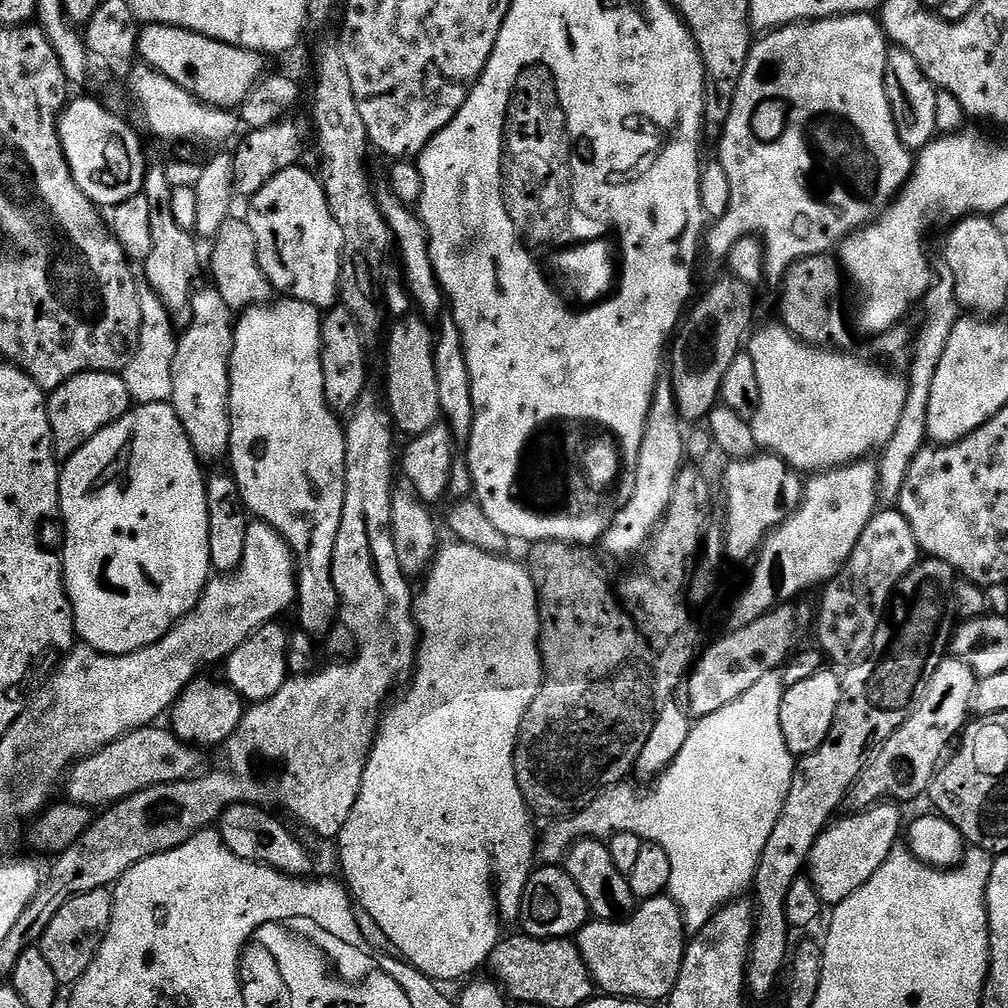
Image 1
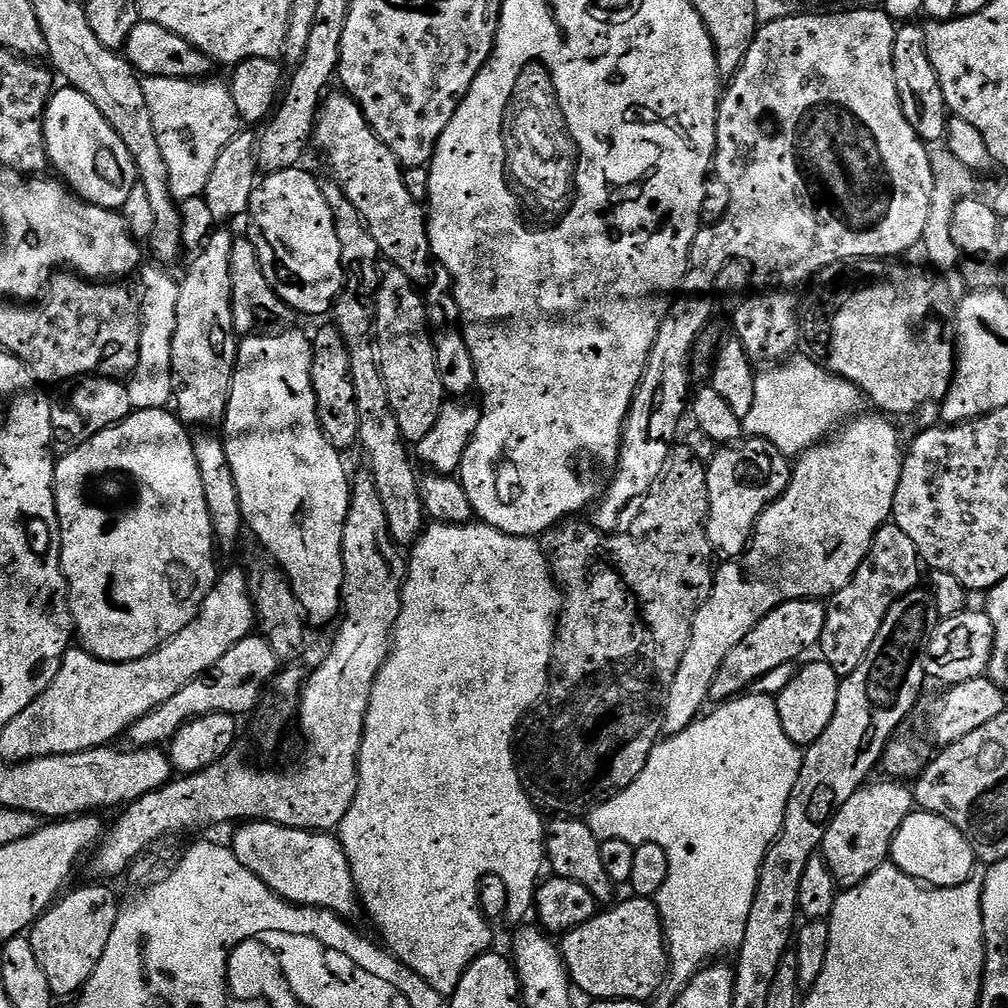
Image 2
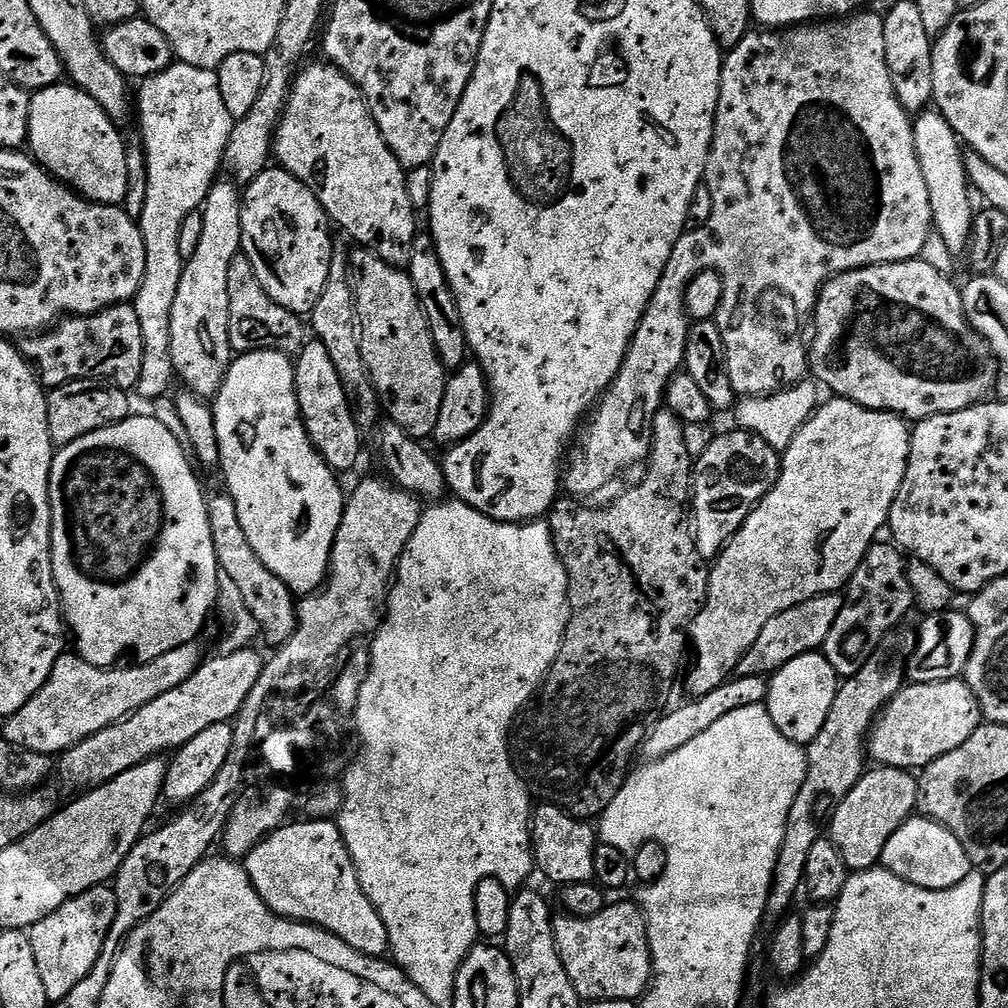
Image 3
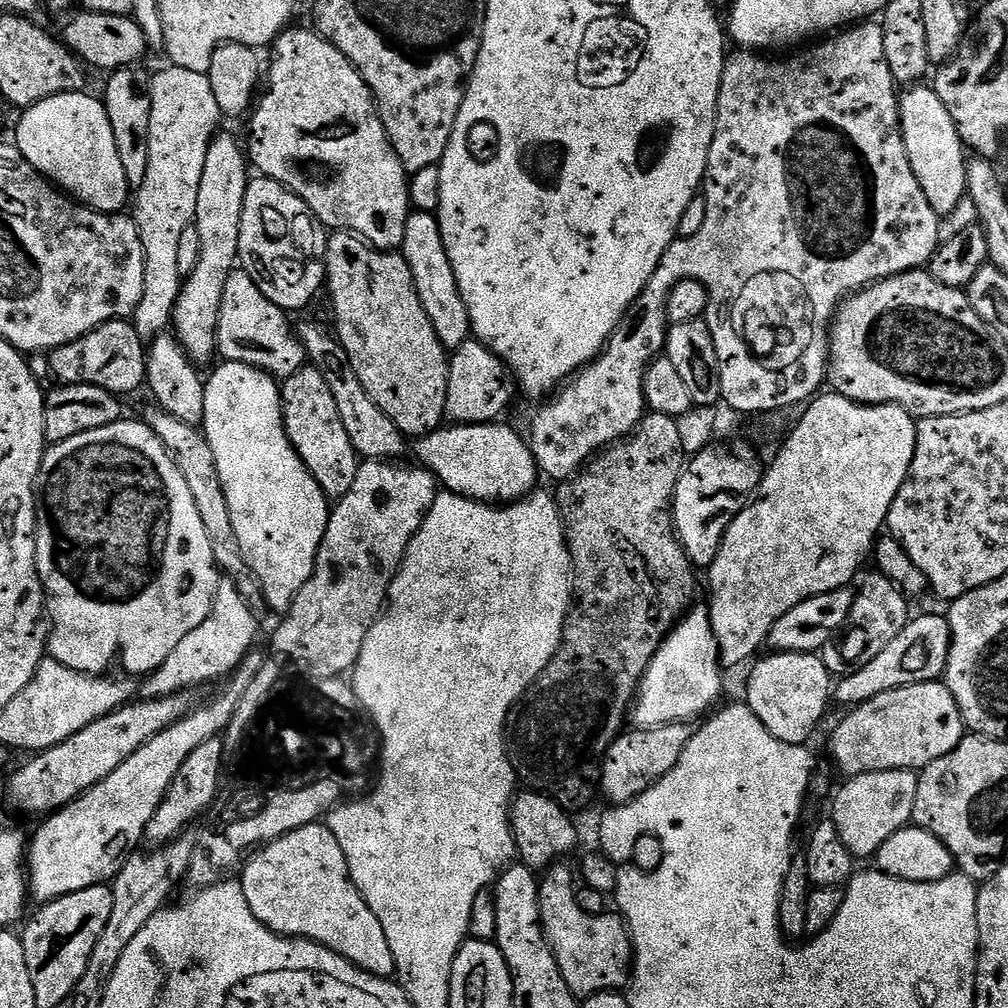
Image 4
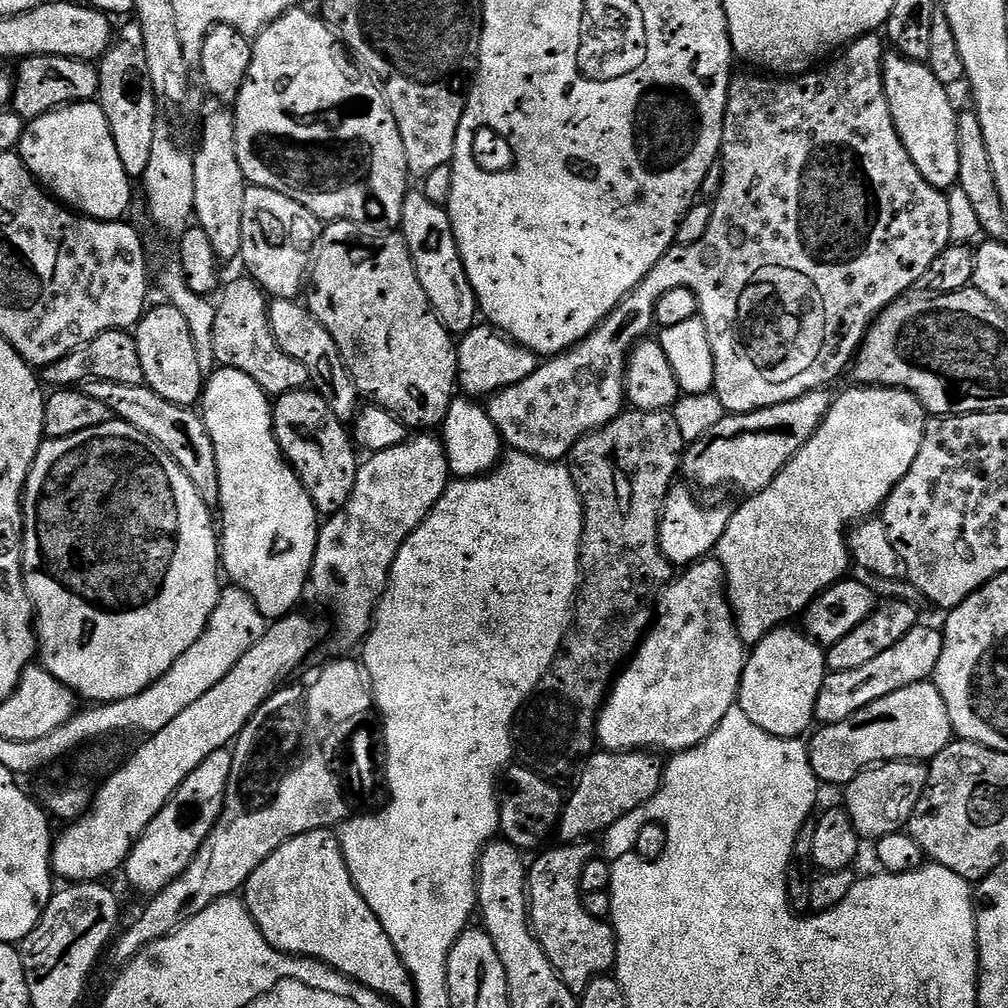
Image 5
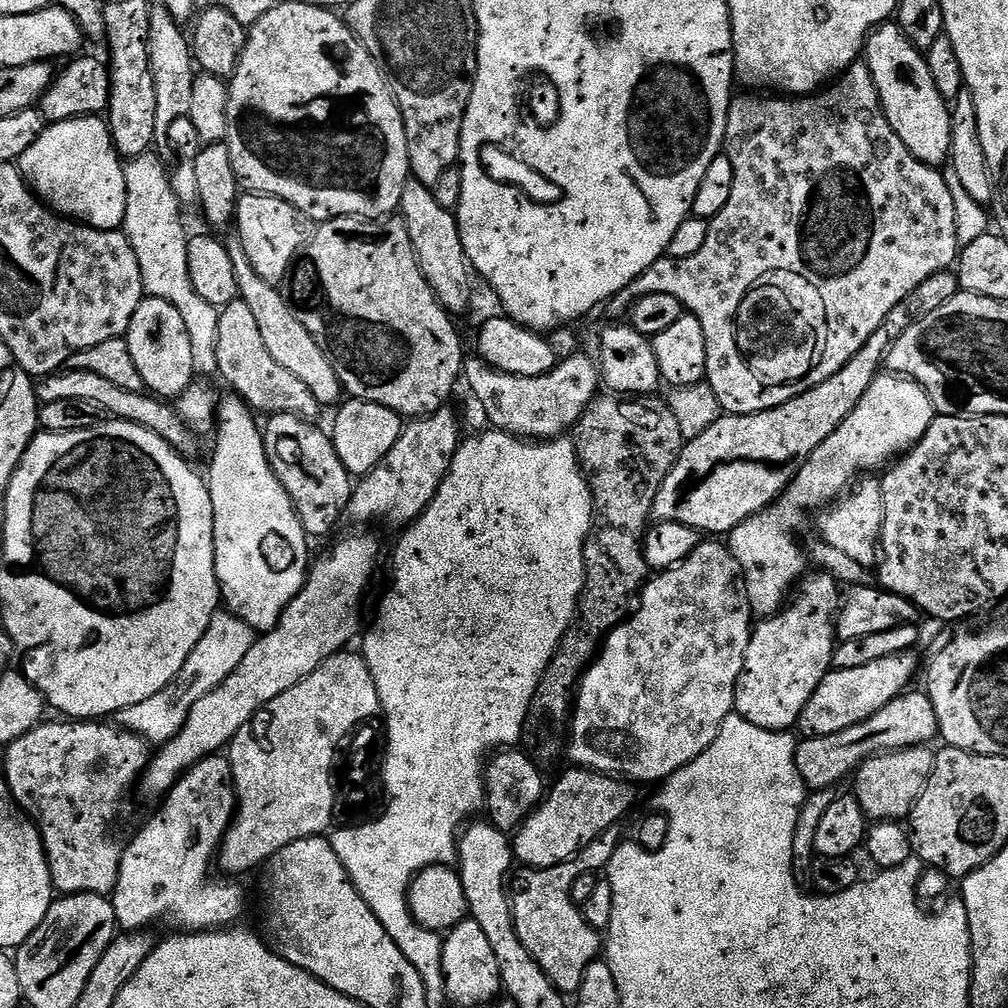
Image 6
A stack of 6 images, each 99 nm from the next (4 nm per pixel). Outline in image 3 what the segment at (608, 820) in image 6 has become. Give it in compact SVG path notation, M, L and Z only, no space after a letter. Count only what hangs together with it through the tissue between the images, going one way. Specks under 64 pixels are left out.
M733 675L731 680L727 680L722 686L710 690L710 694L689 699L689 704L680 704L676 709L665 711L652 721L652 726L648 733L644 735L642 745L642 756L645 761L651 762L659 760L661 756L670 754L678 750L678 746L686 746L686 742L698 738L702 730L714 726L714 722L719 722L721 718L726 718L730 710L742 710L742 706L758 706L764 704L768 698L767 675L762 676L737 676Z

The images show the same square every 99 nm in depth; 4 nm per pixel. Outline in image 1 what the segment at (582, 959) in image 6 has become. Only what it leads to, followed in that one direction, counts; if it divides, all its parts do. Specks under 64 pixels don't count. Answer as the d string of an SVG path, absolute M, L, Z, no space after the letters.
M655 896L643 901L631 916L622 920L589 919L588 923L576 933L574 943L582 954L592 975L592 983L603 995L619 996L626 1000L667 1001L678 982L686 951L686 929L680 907L671 896Z

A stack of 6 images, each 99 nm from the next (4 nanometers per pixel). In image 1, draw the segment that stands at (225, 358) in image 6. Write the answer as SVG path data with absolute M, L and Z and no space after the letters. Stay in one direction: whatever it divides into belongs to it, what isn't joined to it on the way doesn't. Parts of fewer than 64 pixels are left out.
M228 219L210 244L213 280L211 283L233 314L258 308L261 304L271 304L274 300L272 283L266 278L258 262L258 242L254 242L254 230L250 230L247 219L236 219Z

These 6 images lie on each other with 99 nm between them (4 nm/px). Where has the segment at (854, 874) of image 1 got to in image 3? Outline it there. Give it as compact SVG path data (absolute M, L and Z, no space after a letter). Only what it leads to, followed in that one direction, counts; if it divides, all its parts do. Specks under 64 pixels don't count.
M883 766L873 769L865 771L830 817L830 838L838 846L838 854L842 854L842 862L852 872L864 872L880 864L886 842L917 811L920 799L920 786L911 771Z

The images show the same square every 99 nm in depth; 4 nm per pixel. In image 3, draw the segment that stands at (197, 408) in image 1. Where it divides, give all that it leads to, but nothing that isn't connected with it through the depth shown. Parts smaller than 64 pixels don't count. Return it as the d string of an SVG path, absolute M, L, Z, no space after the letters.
M219 179L212 185L201 209L203 228L201 241L191 258L185 261L182 279L178 284L177 297L174 298L170 314L171 360L173 371L184 380L184 386L201 399L213 399L220 391L234 353L229 340L229 276L230 265L241 253L241 202L239 187L229 179Z

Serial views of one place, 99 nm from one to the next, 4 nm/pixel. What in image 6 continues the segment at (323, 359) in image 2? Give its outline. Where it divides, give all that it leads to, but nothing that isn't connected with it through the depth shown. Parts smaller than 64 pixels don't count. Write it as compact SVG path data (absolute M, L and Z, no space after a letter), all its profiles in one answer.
M294 414L268 416L266 422L268 425L265 423L262 428L266 458L278 482L282 482L286 494L290 494L305 532L312 538L330 535L340 516L342 520L347 513L354 491L353 477L342 464L331 435L315 428L313 421Z

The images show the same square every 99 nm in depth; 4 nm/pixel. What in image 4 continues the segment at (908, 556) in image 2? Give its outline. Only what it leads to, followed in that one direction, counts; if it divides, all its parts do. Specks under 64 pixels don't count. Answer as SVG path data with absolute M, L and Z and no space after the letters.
M873 571L872 576L863 577L864 585L856 592L856 602L852 607L848 620L836 631L836 635L828 641L822 650L822 659L826 670L833 677L843 678L862 670L862 666L870 666L898 634L907 626L910 613L908 613L909 597L890 578L886 578L878 571Z

